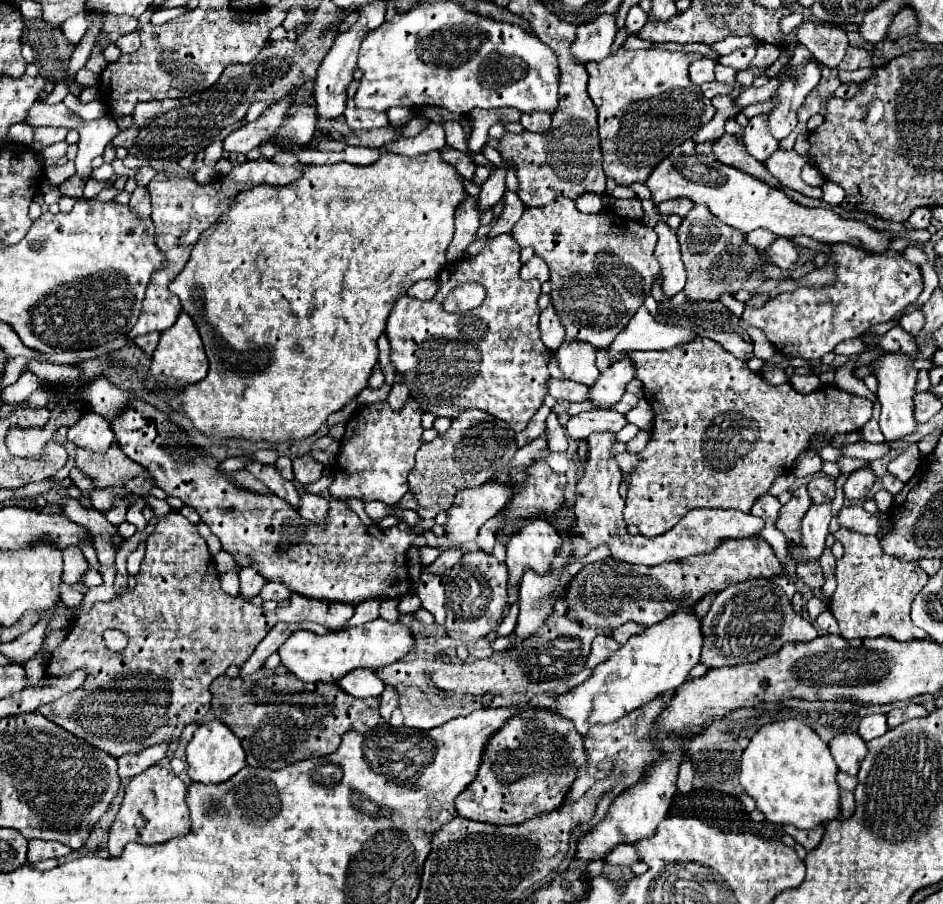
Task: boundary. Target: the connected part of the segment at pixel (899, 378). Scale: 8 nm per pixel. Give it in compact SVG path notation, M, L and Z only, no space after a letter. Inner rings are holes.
M884 354L874 362L874 374L878 376L878 400L882 404L880 414L880 430L886 442L898 442L914 434L916 418L914 418L914 394L916 394L916 370L910 364L910 356L902 354Z

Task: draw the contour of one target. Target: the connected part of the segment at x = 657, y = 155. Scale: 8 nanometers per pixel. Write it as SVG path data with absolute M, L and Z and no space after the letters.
M624 46L618 52L608 54L602 62L586 64L588 70L588 94L598 108L598 132L604 152L604 172L614 178L618 186L628 186L632 182L644 182L652 168L664 160L676 146L692 138L704 124L708 124L716 108L702 92L690 82L688 66L698 56L686 52L668 52L668 50L626 50Z

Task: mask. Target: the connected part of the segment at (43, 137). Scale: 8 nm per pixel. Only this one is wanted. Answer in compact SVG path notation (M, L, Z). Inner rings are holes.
M36 128L34 132L34 146L50 146L56 142L62 142L66 138L66 128Z

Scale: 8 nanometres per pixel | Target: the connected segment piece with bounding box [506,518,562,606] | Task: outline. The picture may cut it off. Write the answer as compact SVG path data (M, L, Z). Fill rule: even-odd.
M532 518L516 534L510 536L506 548L506 566L510 572L510 598L508 606L518 600L518 588L526 568L536 570L538 574L548 572L552 558L562 544L556 528L546 518Z

